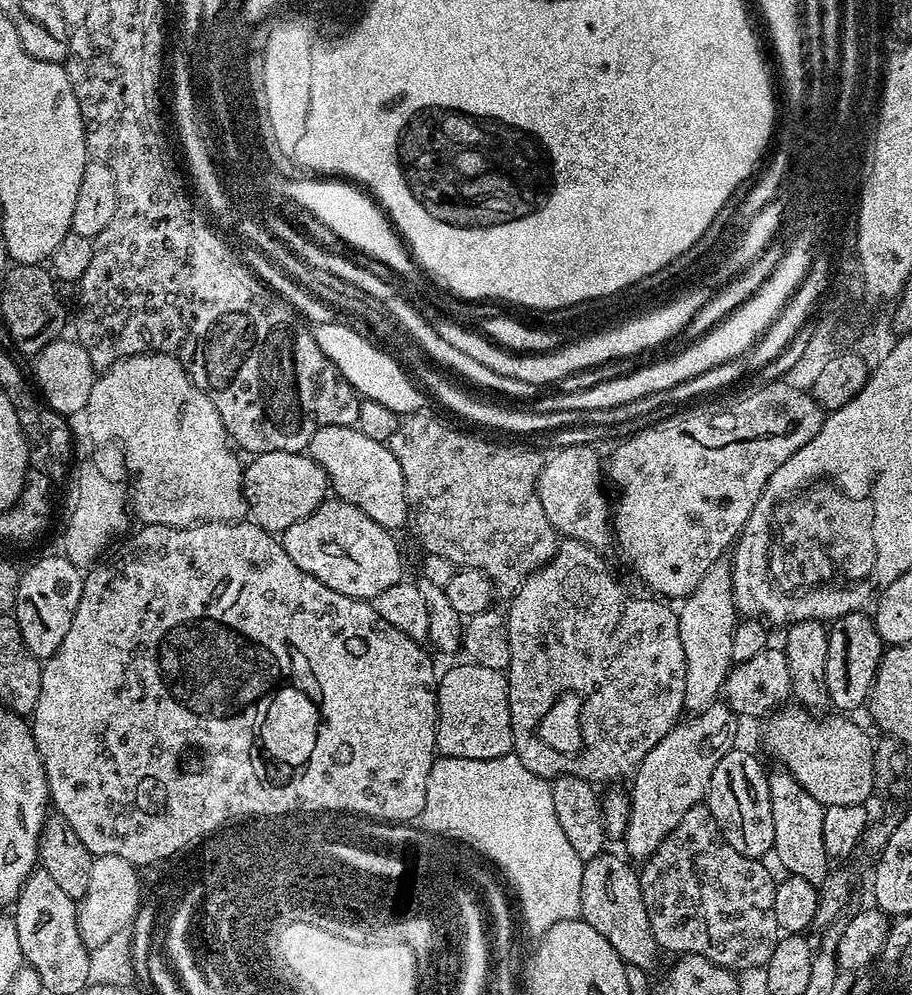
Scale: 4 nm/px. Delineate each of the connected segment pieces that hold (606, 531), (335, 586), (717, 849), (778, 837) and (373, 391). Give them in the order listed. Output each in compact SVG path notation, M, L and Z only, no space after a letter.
M584 444L560 448L545 459L536 493L550 518L550 526L564 538L581 540L583 544L601 546L610 540L610 500L604 497L606 480L602 475L602 456Z
M328 498L306 518L287 528L282 543L298 570L306 570L306 574L318 578L330 590L338 590L338 594L372 602L378 593L394 586L405 575L400 548L392 536L395 535L389 529L378 526L358 506Z
M698 803L682 814L682 822L678 822L658 850L643 861L638 875L642 902L646 902L646 918L650 918L650 930L665 953L710 958L710 962L733 970L763 969L770 954L774 954L774 946L782 935L778 918L774 918L777 883L771 880L757 857L738 854L734 846L724 841L707 803Z
M783 770L768 772L768 785L770 786L770 810L774 814L774 842L772 850L786 866L789 876L806 878L806 882L819 886L828 877L830 871L830 857L826 854L826 842L822 842L822 818L825 807L819 804L806 790L802 790L802 782L794 778L789 772Z
M316 322L311 325L314 342L338 366L361 397L382 402L382 406L390 406L390 410L407 414L418 412L425 407L424 396L416 389L416 384L400 369L400 364L392 356L387 356L380 348L375 348L360 332L355 332L348 324L332 324L333 322Z

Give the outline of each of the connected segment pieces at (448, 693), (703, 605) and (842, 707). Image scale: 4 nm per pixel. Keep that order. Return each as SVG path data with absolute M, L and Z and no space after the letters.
M471 662L456 664L439 677L436 685L436 750L440 756L489 760L509 755L512 751L510 706L508 705L508 678L504 672L490 670Z
M720 559L702 574L702 582L694 586L689 596L683 597L678 608L678 638L682 638L682 651L686 653L686 694L684 712L695 714L717 703L724 691L724 679L732 671L730 650L734 643L734 630L738 613L732 589L732 566Z
M867 611L851 612L831 621L826 650L826 690L831 707L837 713L852 714L855 708L865 707L885 647L875 619Z

